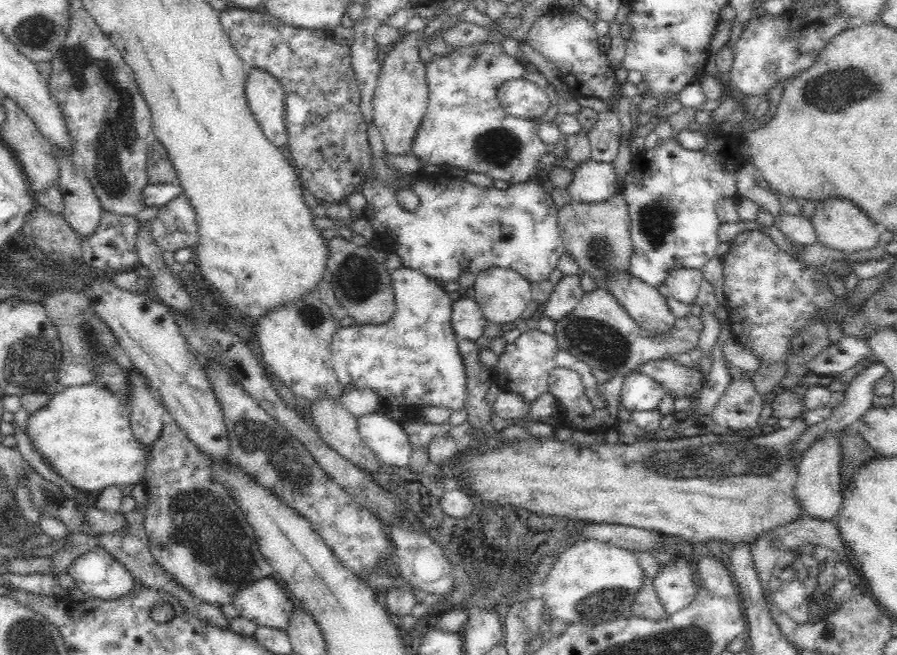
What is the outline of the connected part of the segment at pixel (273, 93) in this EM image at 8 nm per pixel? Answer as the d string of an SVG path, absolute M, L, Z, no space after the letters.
M248 69L245 86L248 105L266 138L285 150L288 144L284 124L286 91L268 71Z

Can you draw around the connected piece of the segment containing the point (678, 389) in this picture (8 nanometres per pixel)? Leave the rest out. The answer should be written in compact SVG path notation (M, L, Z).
M652 360L634 370L634 374L646 374L659 382L674 398L690 397L699 392L706 382L693 366L685 366L671 360Z

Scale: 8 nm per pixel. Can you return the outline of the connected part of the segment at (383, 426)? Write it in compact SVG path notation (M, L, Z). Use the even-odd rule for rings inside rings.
M378 411L359 416L356 421L362 441L382 465L408 467L412 447L399 421Z

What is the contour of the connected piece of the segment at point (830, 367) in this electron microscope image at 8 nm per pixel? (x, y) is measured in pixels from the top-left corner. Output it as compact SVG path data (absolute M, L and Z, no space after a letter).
M843 336L838 344L831 344L814 362L810 371L816 376L836 376L848 370L871 354L868 342L852 336Z

